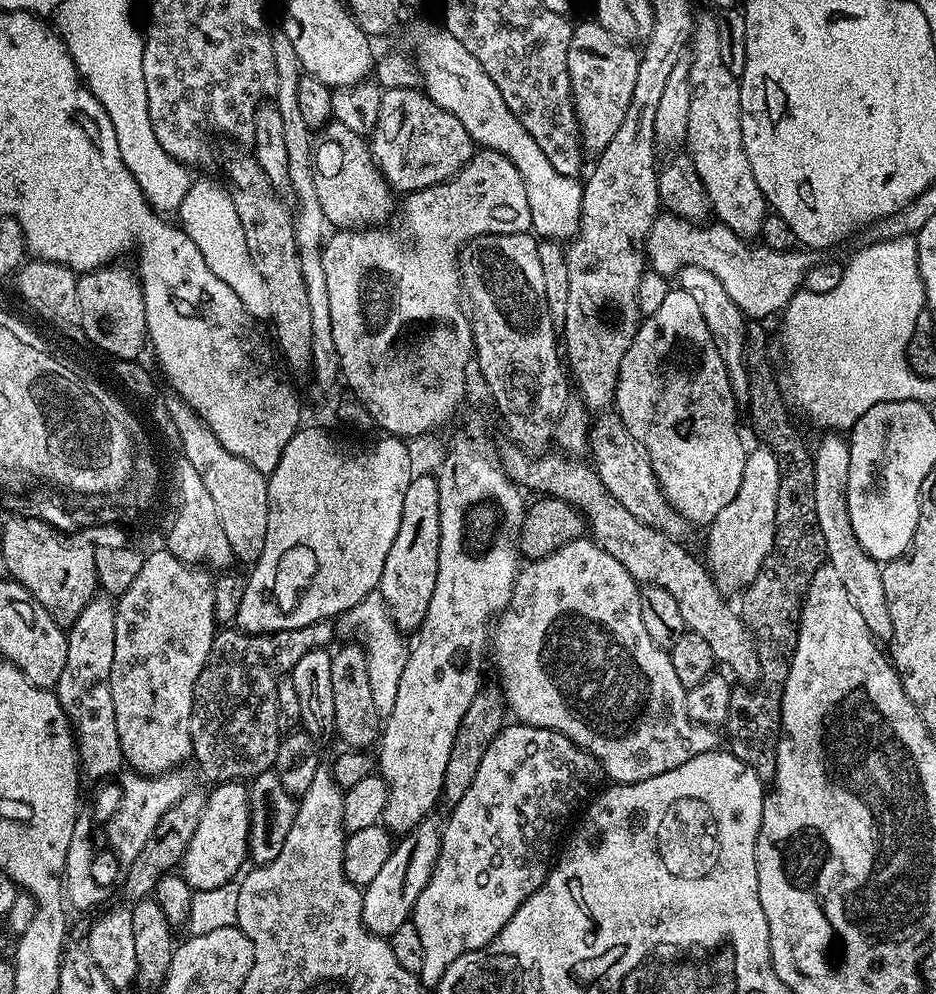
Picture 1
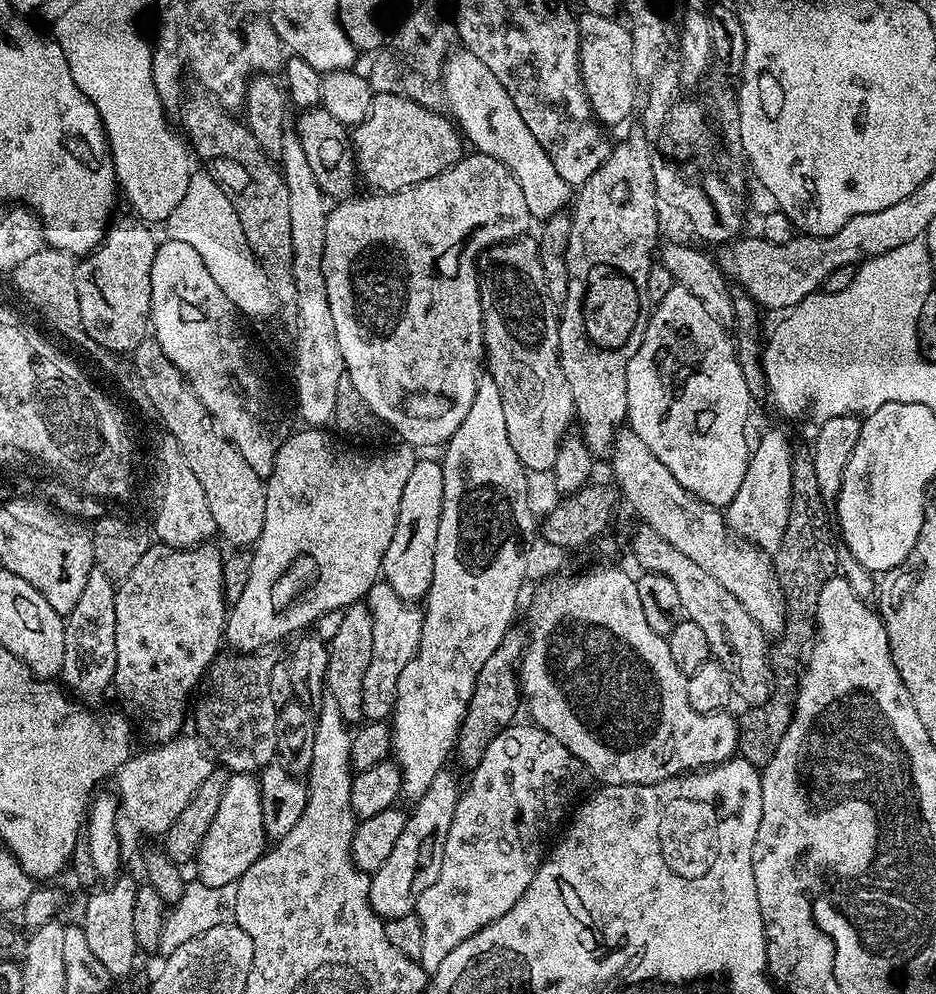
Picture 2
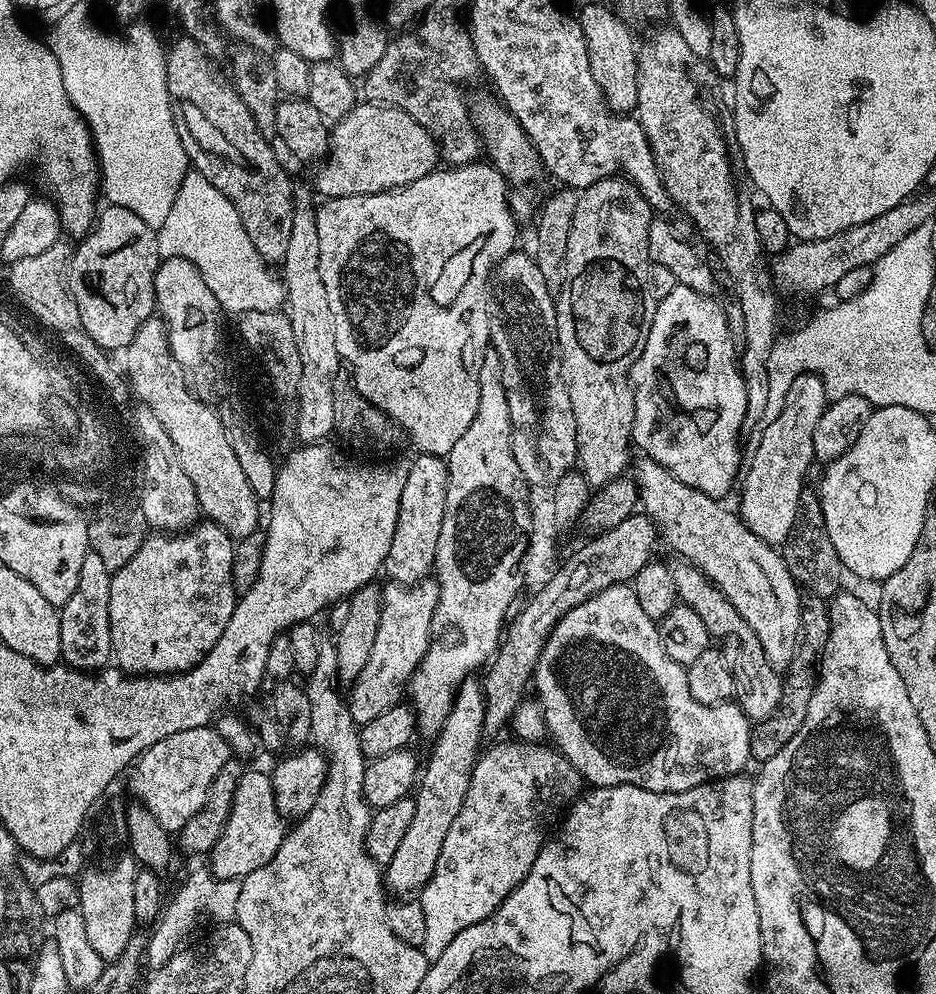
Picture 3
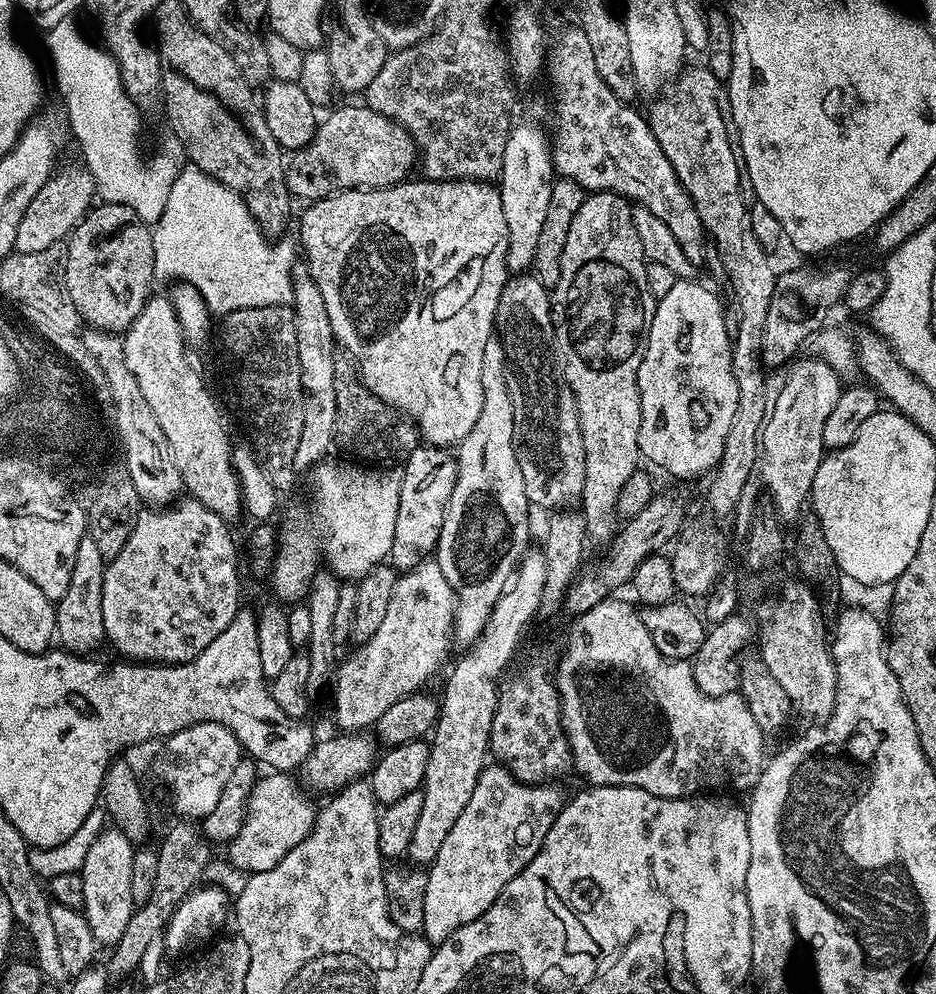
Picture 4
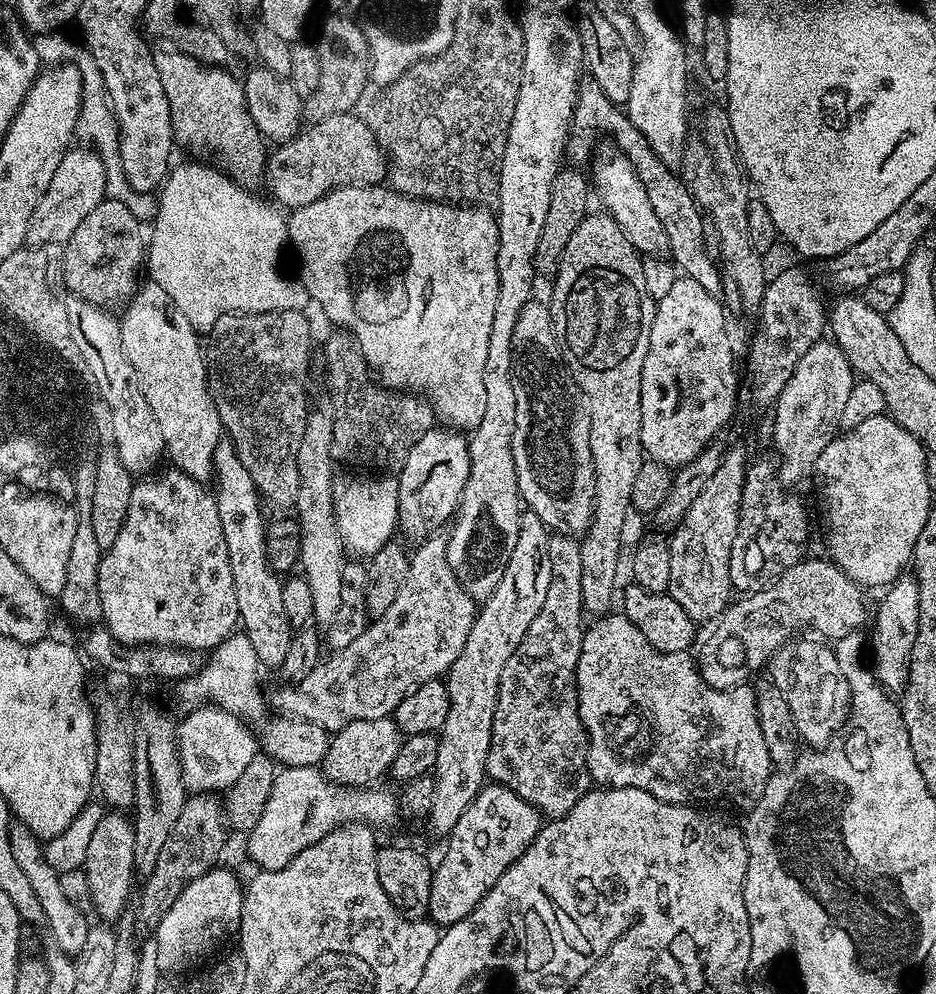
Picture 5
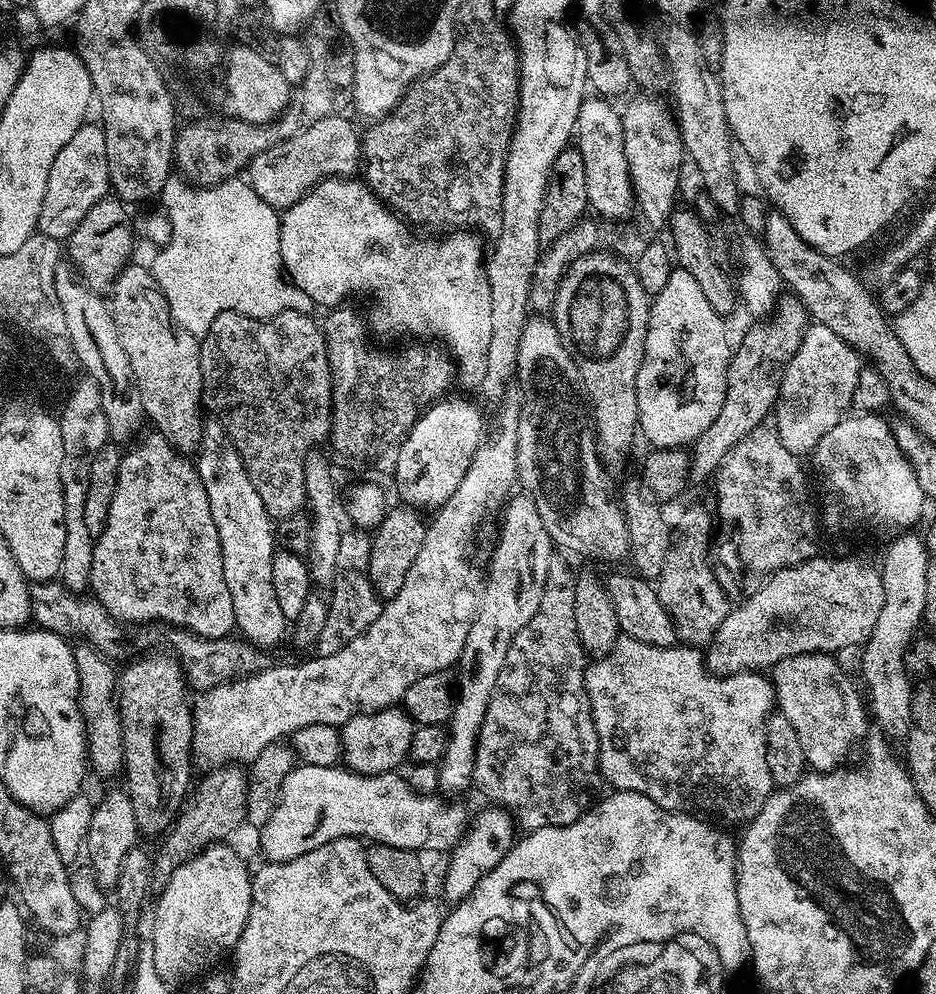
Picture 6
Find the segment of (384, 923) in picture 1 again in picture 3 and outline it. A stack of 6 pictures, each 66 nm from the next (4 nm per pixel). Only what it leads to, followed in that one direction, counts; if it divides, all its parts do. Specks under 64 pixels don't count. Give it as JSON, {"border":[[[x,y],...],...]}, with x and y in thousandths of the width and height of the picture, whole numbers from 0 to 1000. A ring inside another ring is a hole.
{"border":[[[501,682],[487,695],[481,718],[465,739],[462,759],[457,769],[455,765],[452,770],[442,797],[442,823],[421,863],[409,874],[408,884],[420,902],[443,902],[459,887],[464,871],[468,871],[468,859],[472,859],[472,846],[485,823],[489,823],[494,807],[498,807],[498,795],[504,790],[504,776],[514,760],[513,744],[517,741],[517,694],[512,683]]]}

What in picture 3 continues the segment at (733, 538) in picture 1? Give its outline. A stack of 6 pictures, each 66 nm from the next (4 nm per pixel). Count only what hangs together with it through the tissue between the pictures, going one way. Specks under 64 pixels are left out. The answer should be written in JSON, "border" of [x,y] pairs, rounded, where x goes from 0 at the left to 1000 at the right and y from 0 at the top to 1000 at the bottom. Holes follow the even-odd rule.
{"border":[[[860,376],[855,378],[846,385],[846,391],[844,392],[844,396],[838,405],[835,416],[831,416],[831,421],[822,423],[815,428],[815,431],[817,430],[816,436],[813,437],[812,444],[809,445],[808,452],[806,452],[803,455],[803,464],[801,464],[800,467],[798,464],[797,474],[793,479],[793,487],[795,483],[795,492],[793,492],[791,495],[791,511],[788,510],[788,518],[791,522],[795,524],[795,528],[797,528],[797,530],[800,531],[802,535],[809,539],[809,541],[818,544],[823,548],[835,549],[839,547],[839,545],[842,543],[843,537],[846,536],[846,530],[849,529],[851,519],[855,516],[855,501],[861,494],[861,488],[859,488],[859,478],[866,473],[868,467],[870,468],[870,464],[872,463],[872,458],[870,457],[870,429],[874,429],[874,421],[878,421],[878,416],[880,415],[881,410],[885,409],[886,405],[887,403],[885,401],[885,397],[882,396],[882,392],[880,391],[880,386],[878,383],[876,383],[875,378],[871,376]]]}

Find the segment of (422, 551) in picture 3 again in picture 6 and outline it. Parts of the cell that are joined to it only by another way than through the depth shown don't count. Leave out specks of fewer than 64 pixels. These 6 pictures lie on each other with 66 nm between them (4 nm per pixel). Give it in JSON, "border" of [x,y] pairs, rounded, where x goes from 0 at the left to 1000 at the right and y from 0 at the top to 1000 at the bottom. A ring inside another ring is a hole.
{"border":[[[484,396],[473,400],[453,411],[452,418],[444,423],[429,453],[425,453],[425,469],[421,476],[423,495],[431,506],[451,513],[467,513],[487,493],[502,465],[512,453],[519,439],[517,423],[506,407]]]}

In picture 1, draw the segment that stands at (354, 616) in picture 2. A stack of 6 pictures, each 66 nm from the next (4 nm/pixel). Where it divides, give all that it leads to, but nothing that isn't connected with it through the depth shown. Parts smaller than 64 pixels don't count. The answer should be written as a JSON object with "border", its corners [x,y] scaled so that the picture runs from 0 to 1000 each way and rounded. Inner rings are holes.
{"border":[[[384,647],[368,648],[355,656],[353,666],[353,691],[357,693],[357,733],[363,739],[364,749],[376,755],[393,755],[408,739],[408,721],[400,714],[400,702],[395,698],[393,663]]]}

